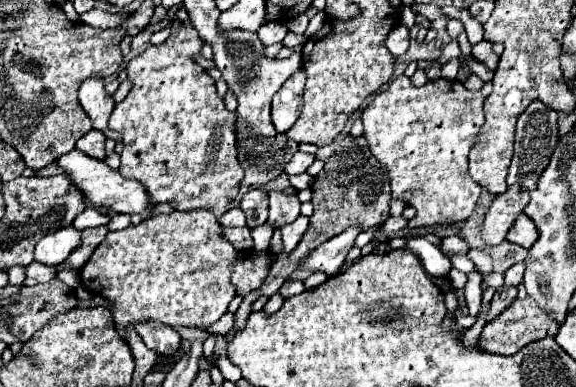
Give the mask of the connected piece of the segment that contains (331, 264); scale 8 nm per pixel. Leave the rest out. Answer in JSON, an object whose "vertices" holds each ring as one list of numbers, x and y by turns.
{"vertices":[[350,227,344,233,332,237,330,241,322,243,318,249,314,249,312,253,308,253,308,257,304,257,296,269,312,269,312,271,322,271,328,277,336,275,346,259,346,253,352,249,356,235,360,233,358,227]]}

